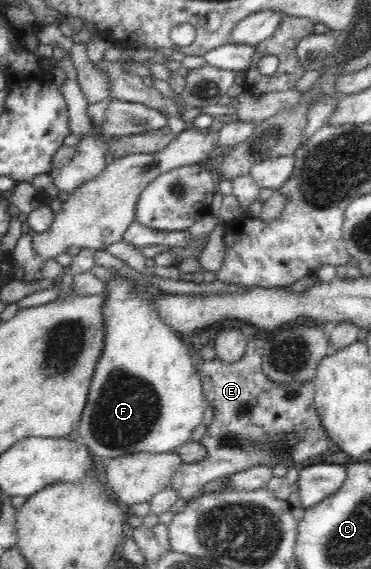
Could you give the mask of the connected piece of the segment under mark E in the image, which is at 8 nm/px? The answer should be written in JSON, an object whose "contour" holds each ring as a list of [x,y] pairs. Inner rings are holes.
{"contour":[[[254,332],[251,337],[248,337],[245,353],[241,359],[233,363],[225,363],[218,357],[205,359],[200,356],[195,362],[195,367],[203,382],[203,398],[214,407],[214,418],[208,425],[208,432],[199,441],[205,447],[205,457],[193,463],[181,463],[172,477],[171,484],[178,491],[181,499],[191,499],[203,485],[207,485],[214,479],[232,476],[255,465],[275,467],[287,464],[290,467],[321,453],[329,451],[336,453],[313,405],[315,384],[309,380],[295,381],[288,385],[269,379],[262,369],[262,357],[267,348],[266,345],[267,341]],[[287,391],[296,393],[297,397],[285,398]]]}

